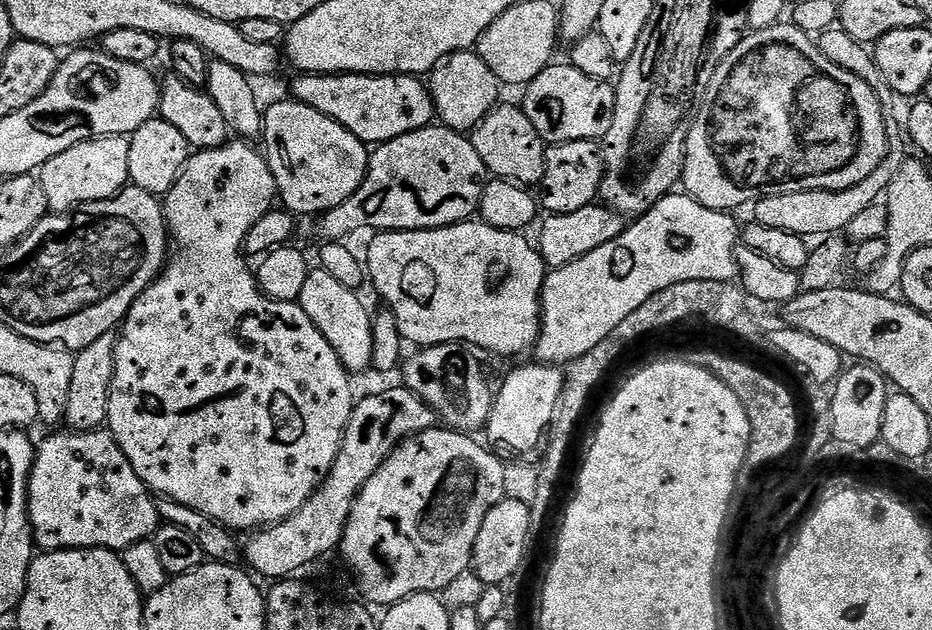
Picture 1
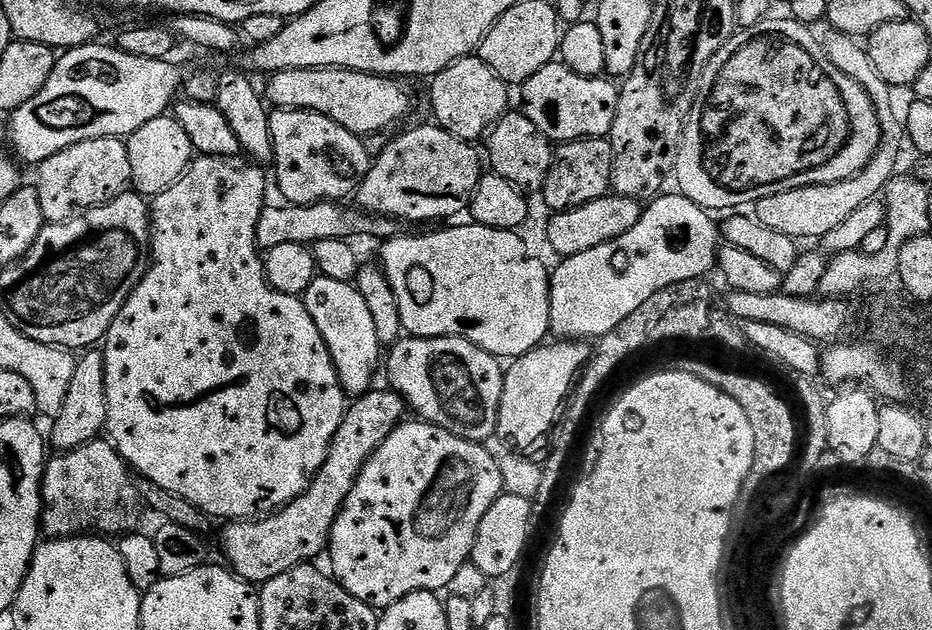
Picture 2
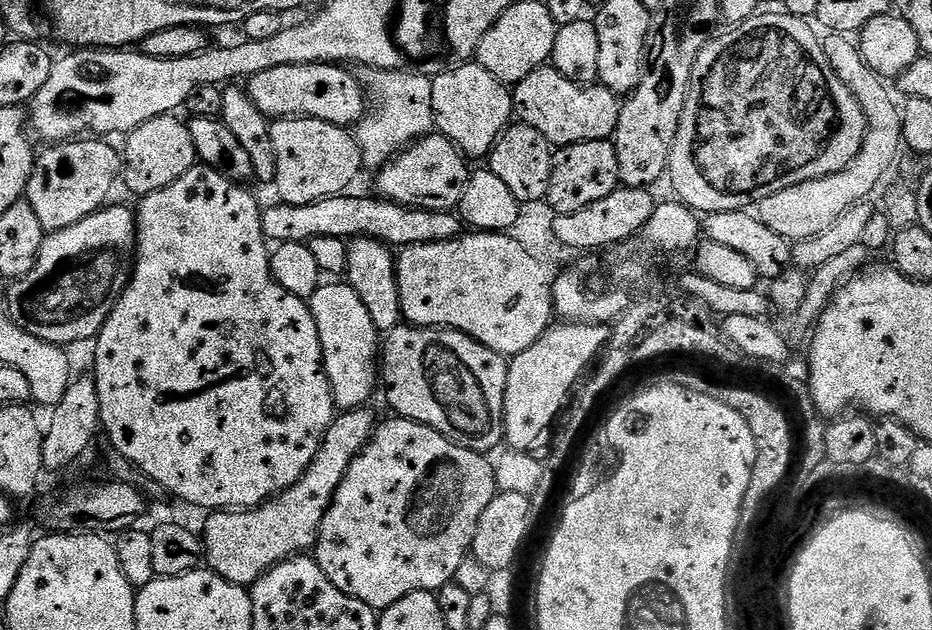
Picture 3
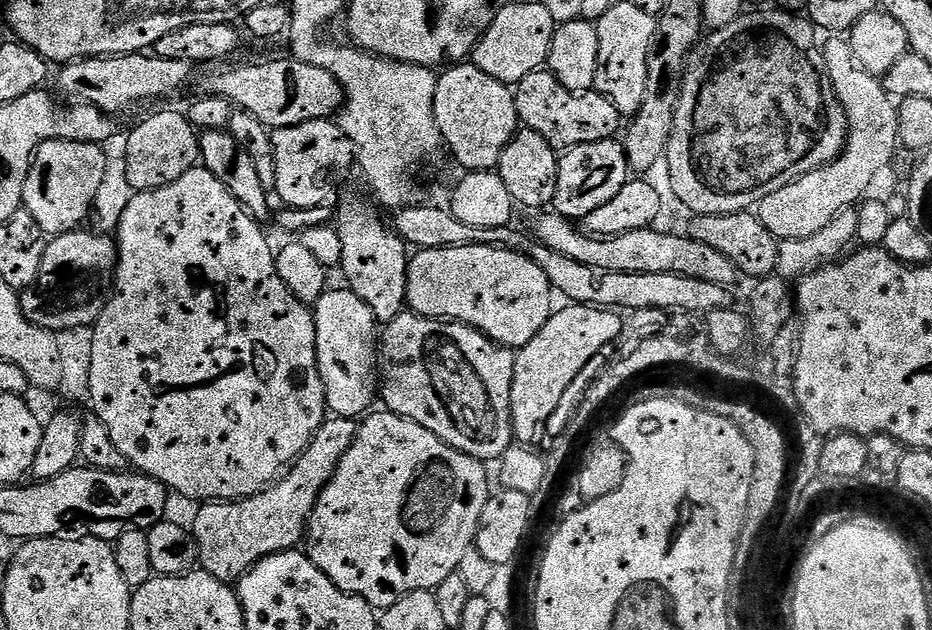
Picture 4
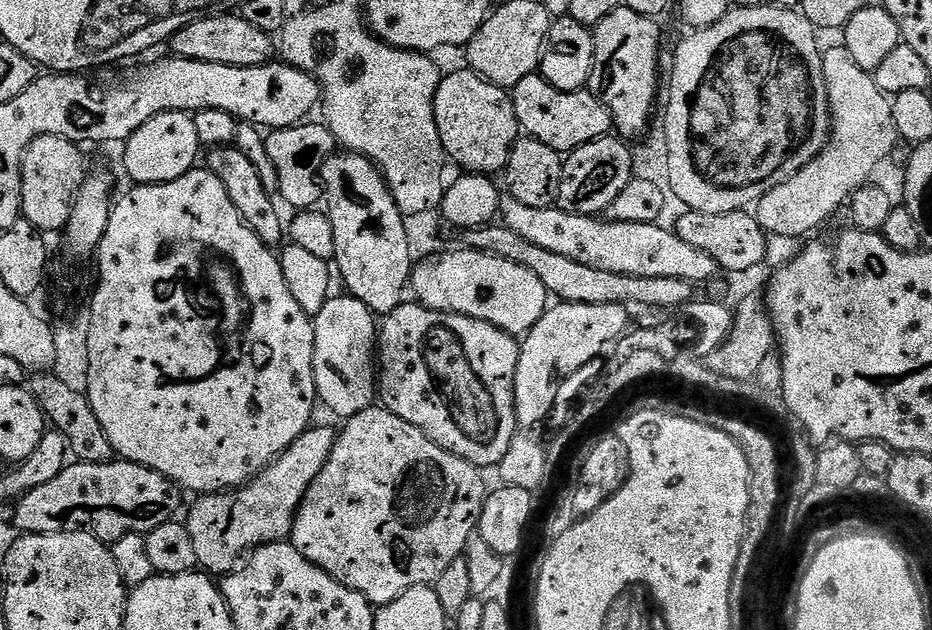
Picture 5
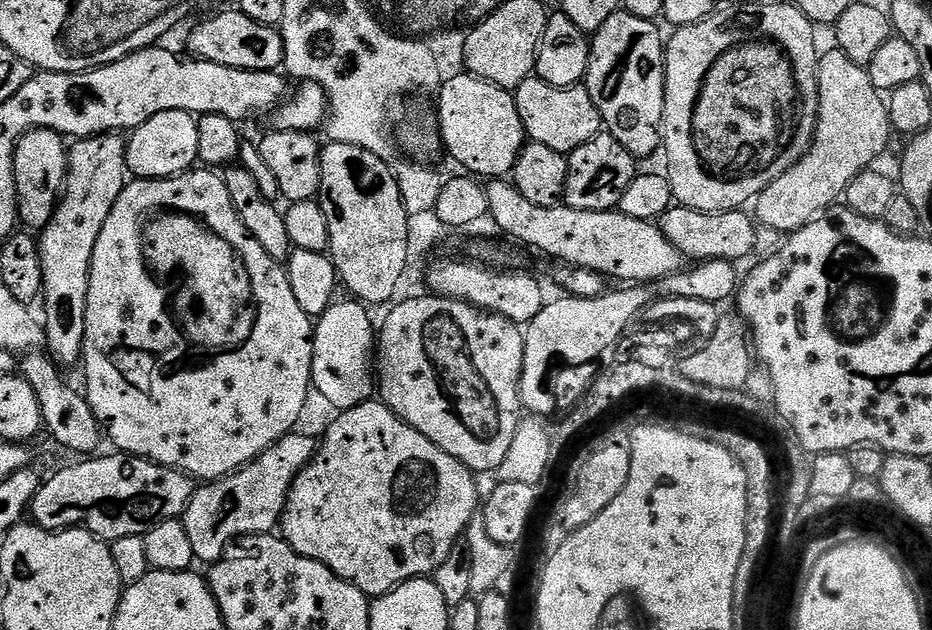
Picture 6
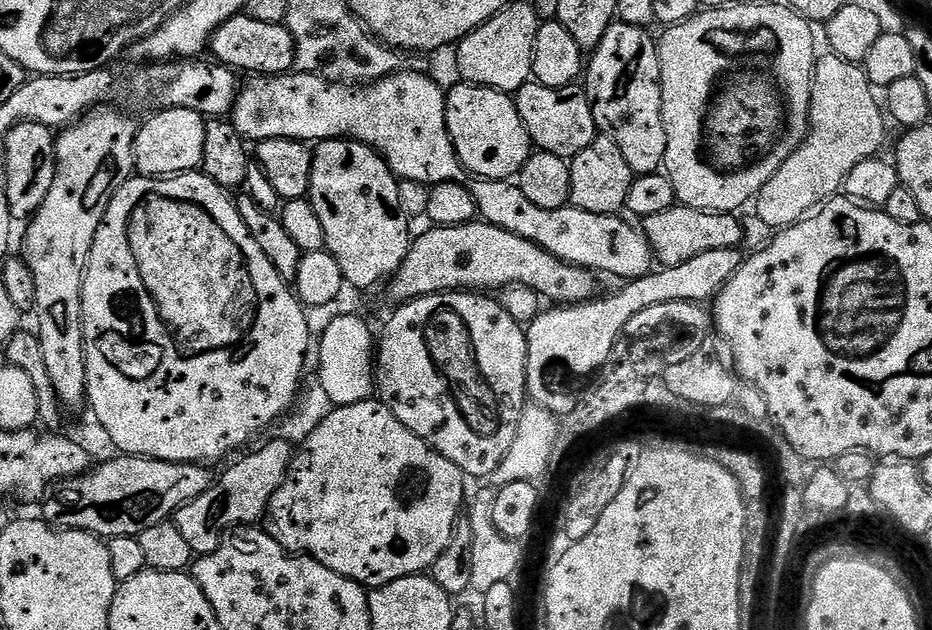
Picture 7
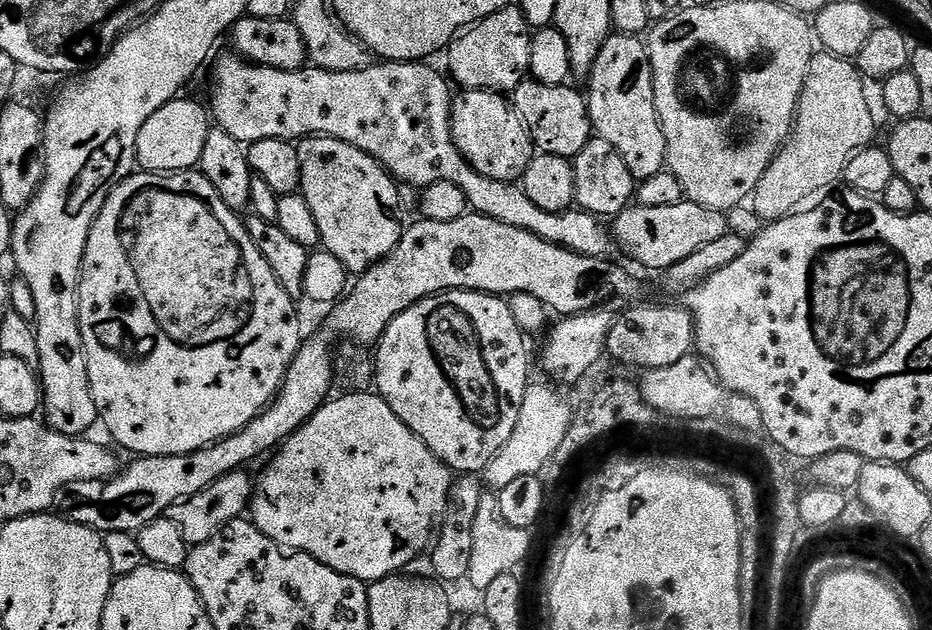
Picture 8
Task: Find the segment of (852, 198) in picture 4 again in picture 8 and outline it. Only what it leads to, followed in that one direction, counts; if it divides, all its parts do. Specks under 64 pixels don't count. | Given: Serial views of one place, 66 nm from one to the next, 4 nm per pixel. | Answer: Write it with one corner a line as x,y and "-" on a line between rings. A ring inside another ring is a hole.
821,51
813,55
810,70
806,74
806,82
802,86
800,101
796,107
796,118
792,132
780,147
779,152
770,162
766,174
758,182
755,192
750,197
750,207
756,211
761,222
781,220
791,215
802,200
822,188
828,188
835,180
844,175
844,167
848,159
856,152
873,143
876,136
876,120
872,117
872,108
868,105
868,96
864,93
866,81
851,59
833,56
831,52

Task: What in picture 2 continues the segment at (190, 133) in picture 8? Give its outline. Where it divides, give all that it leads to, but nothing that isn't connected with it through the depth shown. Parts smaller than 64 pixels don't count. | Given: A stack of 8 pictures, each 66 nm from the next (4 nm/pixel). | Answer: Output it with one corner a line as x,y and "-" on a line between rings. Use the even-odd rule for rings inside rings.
172,114
154,118
146,122
146,126
138,126
138,130
134,130
134,134
127,137
126,143
132,175
131,187
145,198
155,198
170,186
174,186
174,182
184,176
194,159
190,137

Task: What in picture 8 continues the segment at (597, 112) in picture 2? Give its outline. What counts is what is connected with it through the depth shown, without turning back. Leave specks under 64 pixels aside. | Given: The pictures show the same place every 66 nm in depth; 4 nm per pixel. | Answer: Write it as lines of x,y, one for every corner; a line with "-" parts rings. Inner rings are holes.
534,79
524,80
510,94
513,110
522,118
522,122
532,135
533,145
540,152
575,158
588,141
593,139
594,129
588,113
588,101
585,93
568,84
542,86

